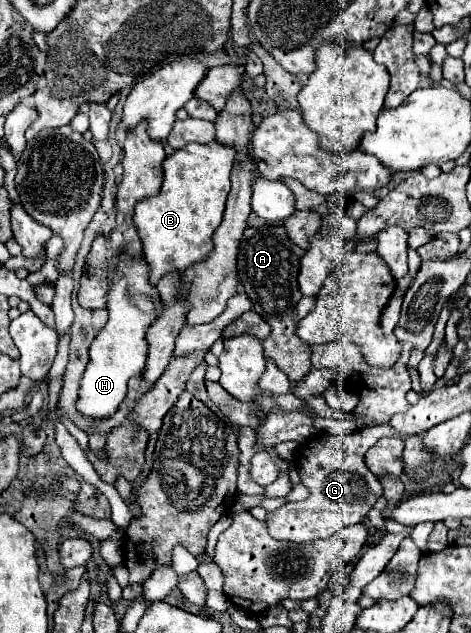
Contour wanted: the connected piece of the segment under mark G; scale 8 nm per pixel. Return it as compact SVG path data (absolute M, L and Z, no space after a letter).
M389 424L367 426L347 436L318 436L300 445L299 472L309 496L301 502L285 502L279 510L267 514L269 534L275 540L307 544L319 538L331 538L337 530L367 522L375 500L383 494L379 478L365 466L365 452L383 436L399 436Z

